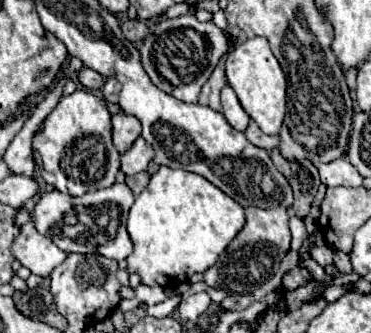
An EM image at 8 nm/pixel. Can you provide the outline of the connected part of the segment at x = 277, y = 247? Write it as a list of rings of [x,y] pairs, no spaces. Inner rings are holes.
[[[247,207],[247,223],[237,233],[237,237],[227,245],[217,263],[203,273],[203,283],[211,289],[225,289],[229,293],[251,293],[261,287],[267,279],[271,279],[281,259],[289,251],[291,233],[289,233],[289,213],[283,207],[275,207],[271,211],[263,211],[259,207]]]

